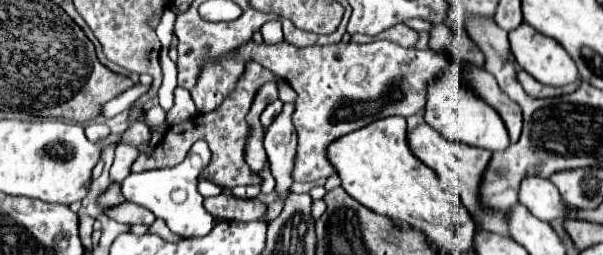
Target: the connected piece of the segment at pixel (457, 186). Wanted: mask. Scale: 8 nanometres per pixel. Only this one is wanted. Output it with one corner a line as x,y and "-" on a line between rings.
427,123
419,125
415,131
409,131
407,137
409,137
409,147
411,147
413,155
437,173
437,177
441,179
441,187
445,191
453,191
455,195
459,195
459,199
463,201
463,205
467,207
471,217
475,219
477,227
491,231
491,233
497,233
501,237
511,237
509,235
509,213
507,211
493,211
491,207
485,207
481,203
479,185
483,179
485,167
489,167
489,159
491,159
489,151
479,149
479,147
469,147
465,143
449,141
441,133
437,133
435,129
431,129

